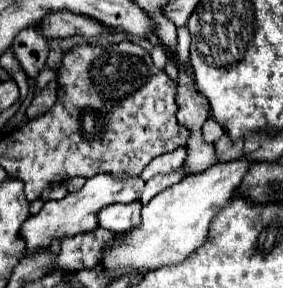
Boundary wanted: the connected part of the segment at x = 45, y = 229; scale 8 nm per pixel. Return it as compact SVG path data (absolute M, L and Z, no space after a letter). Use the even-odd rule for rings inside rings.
M95 175L87 179L87 183L73 193L67 193L61 201L45 201L43 209L37 215L31 215L23 225L19 237L25 241L25 253L33 255L37 251L49 249L53 239L65 239L79 233L93 231L97 227L97 213L111 203L131 203L135 199L141 199L143 193L143 181L141 177L127 177L127 179L115 179L113 175Z

